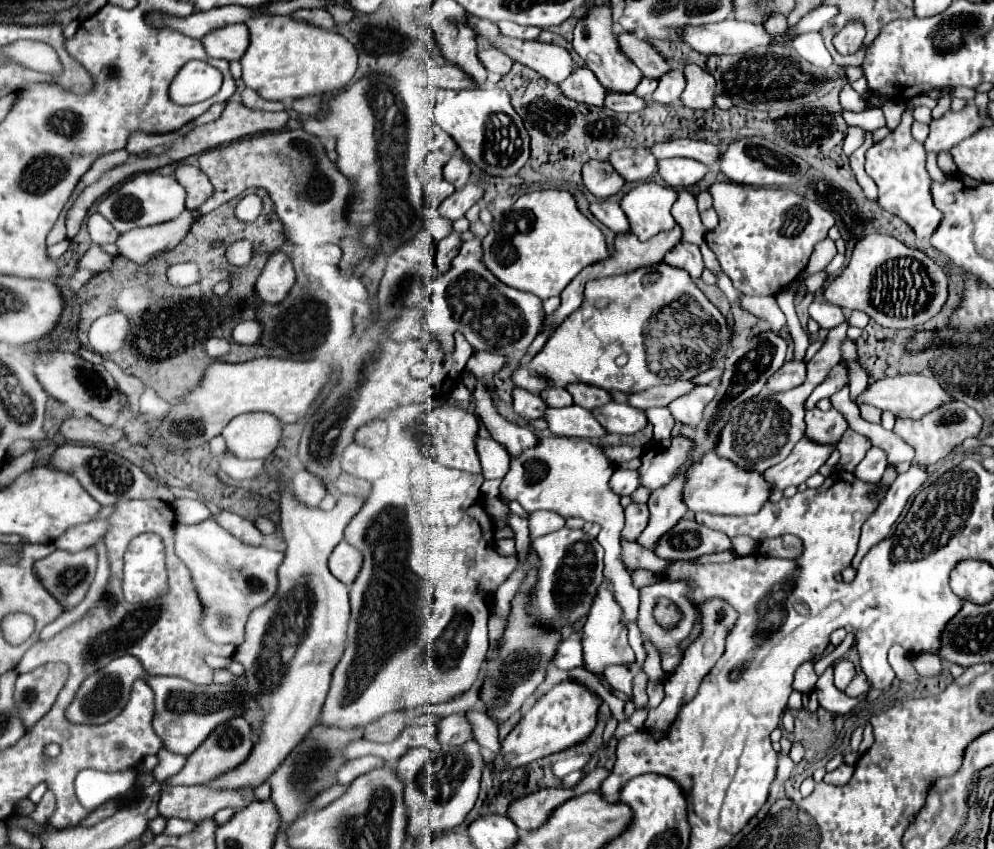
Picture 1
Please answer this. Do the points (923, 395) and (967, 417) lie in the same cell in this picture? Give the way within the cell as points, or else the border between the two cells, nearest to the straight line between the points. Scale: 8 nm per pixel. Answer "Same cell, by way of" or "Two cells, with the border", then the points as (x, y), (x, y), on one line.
Two cells, with the border (895, 418), (908, 418), (918, 420), (924, 417), (924, 415), (930, 414), (930, 411), (935, 411), (938, 407), (945, 406), (947, 402), (953, 400)

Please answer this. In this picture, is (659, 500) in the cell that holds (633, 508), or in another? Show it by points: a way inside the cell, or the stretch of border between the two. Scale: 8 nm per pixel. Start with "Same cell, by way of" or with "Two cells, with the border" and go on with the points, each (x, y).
Two cells, with the border (636, 540), (638, 538), (638, 535), (641, 535), (641, 532), (646, 528), (646, 525), (648, 524), (649, 511), (647, 504)

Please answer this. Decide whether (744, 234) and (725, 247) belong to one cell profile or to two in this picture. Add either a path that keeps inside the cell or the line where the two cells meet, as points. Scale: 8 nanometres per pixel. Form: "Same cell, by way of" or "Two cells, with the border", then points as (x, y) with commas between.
Same cell, by way of (730, 236)

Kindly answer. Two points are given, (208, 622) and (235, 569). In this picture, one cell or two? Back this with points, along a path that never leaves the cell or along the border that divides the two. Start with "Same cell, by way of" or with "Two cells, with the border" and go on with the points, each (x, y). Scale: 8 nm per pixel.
Same cell, by way of (219, 594)

